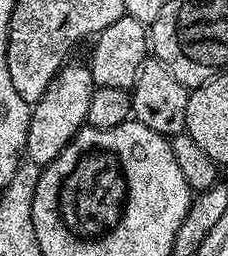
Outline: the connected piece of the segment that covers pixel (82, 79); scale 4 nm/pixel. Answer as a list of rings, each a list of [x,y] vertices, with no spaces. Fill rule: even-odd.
[[[67,64],[48,84],[48,92],[39,102],[33,103],[30,111],[30,123],[28,124],[28,136],[26,137],[25,157],[34,162],[40,168],[52,164],[60,152],[74,137],[82,131],[86,125],[88,116],[88,104],[92,101],[92,92],[96,89],[89,65],[73,66]]]

